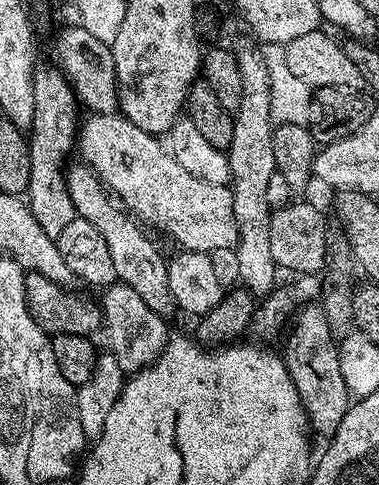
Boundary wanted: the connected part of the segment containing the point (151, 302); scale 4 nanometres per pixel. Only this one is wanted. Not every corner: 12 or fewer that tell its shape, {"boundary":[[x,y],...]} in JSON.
{"boundary":[[70,165],[74,213],[99,229],[118,281],[168,315],[167,260],[90,166]]}

